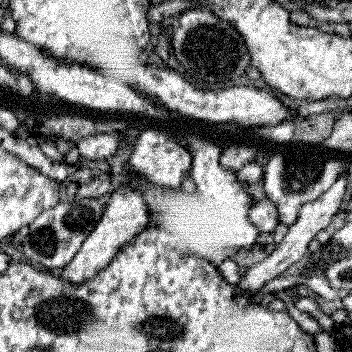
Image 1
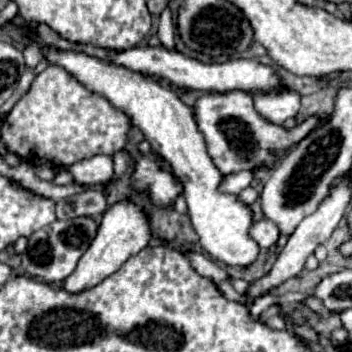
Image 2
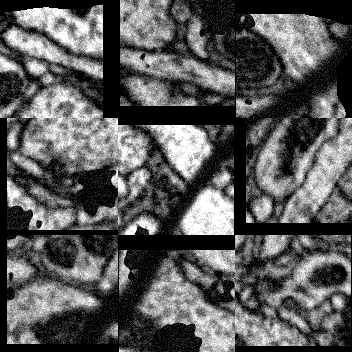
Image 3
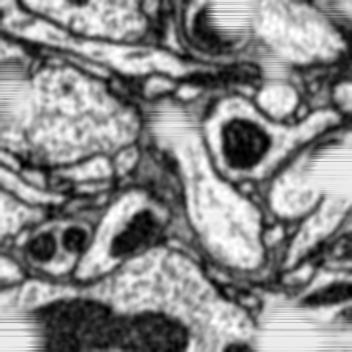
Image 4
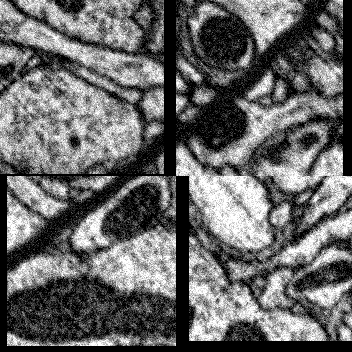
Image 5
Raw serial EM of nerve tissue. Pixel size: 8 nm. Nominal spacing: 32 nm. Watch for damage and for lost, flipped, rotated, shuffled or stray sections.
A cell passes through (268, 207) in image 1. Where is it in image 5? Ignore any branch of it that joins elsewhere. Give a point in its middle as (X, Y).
(281, 217)

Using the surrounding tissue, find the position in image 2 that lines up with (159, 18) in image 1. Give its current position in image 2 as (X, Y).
(162, 5)

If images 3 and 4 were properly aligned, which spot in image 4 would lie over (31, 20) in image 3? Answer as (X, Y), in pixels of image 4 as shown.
(34, 6)

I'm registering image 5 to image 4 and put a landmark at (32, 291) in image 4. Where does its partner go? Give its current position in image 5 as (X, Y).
(26, 268)

